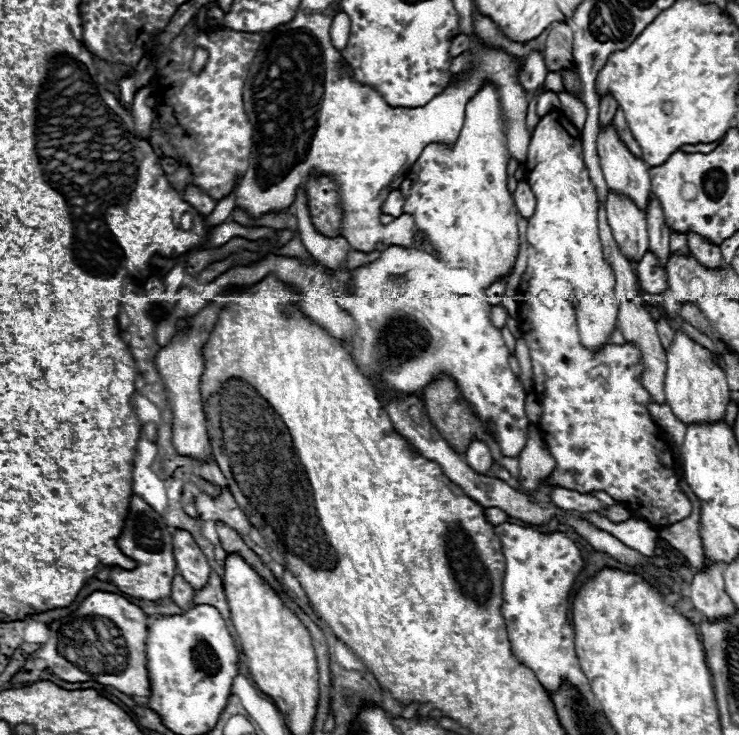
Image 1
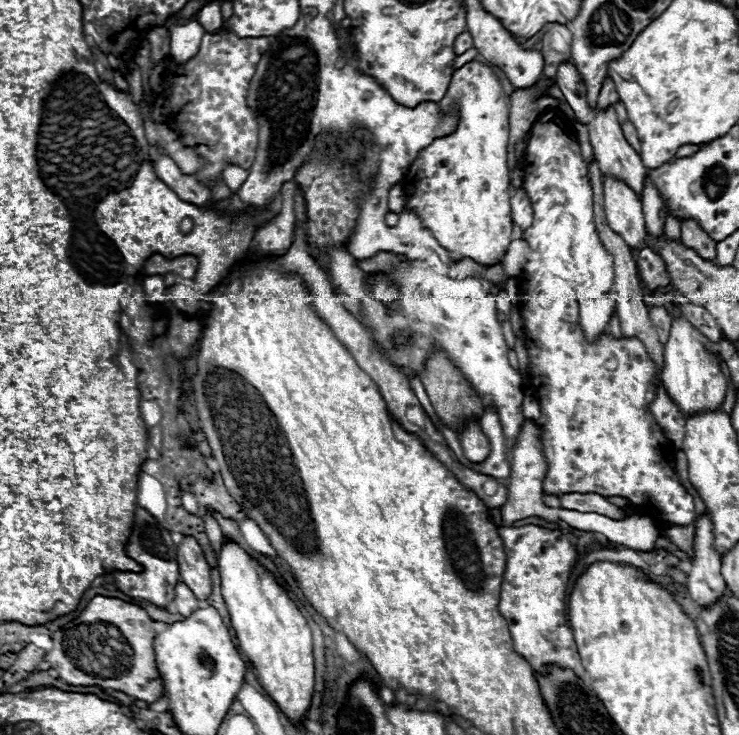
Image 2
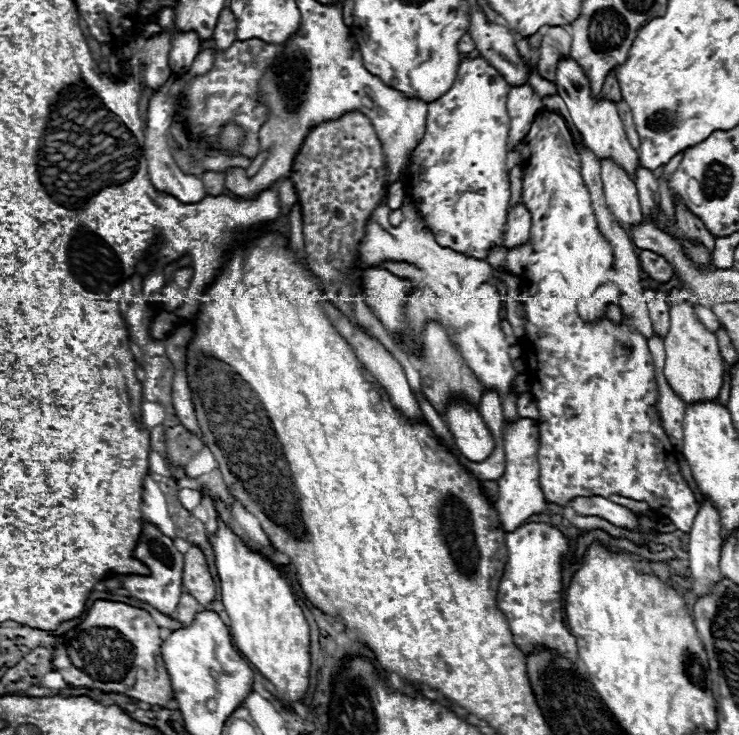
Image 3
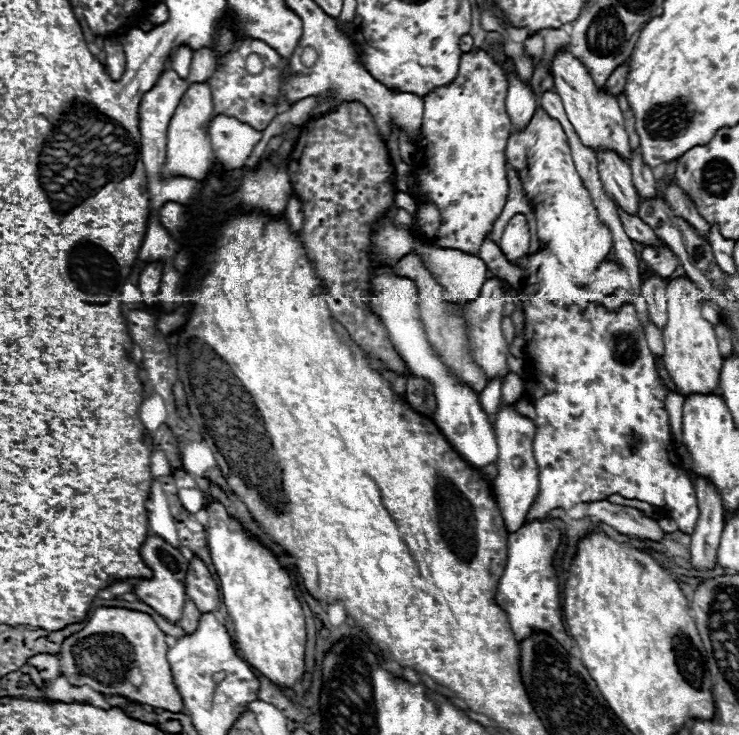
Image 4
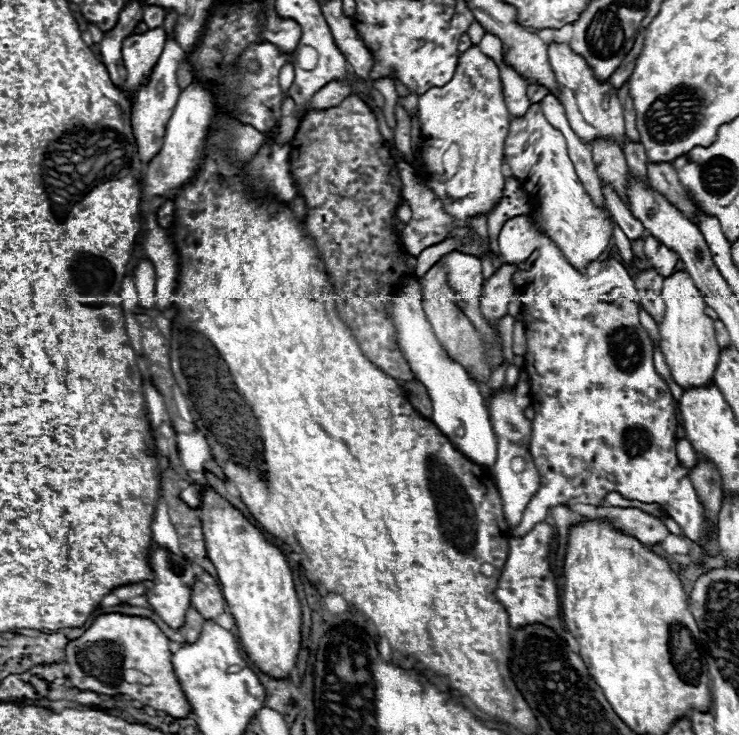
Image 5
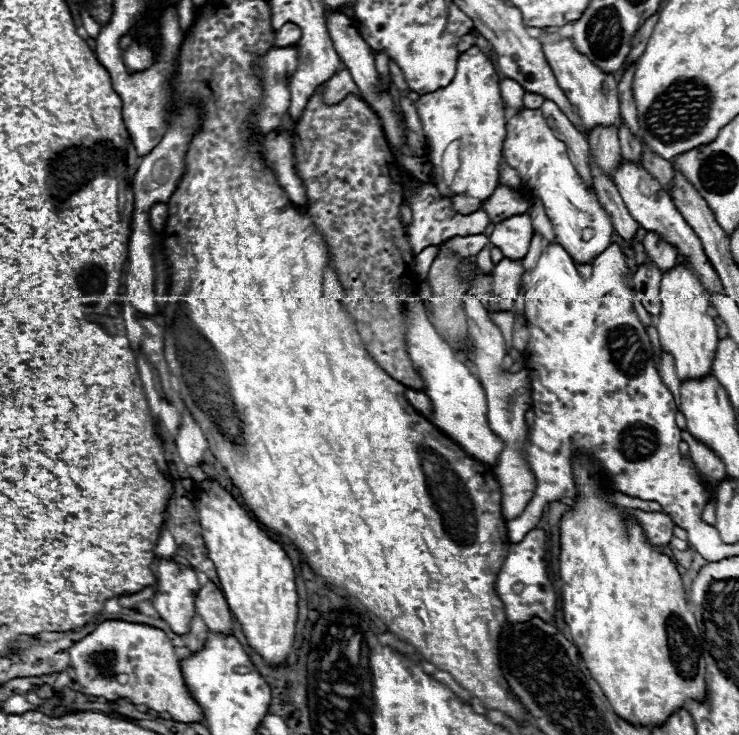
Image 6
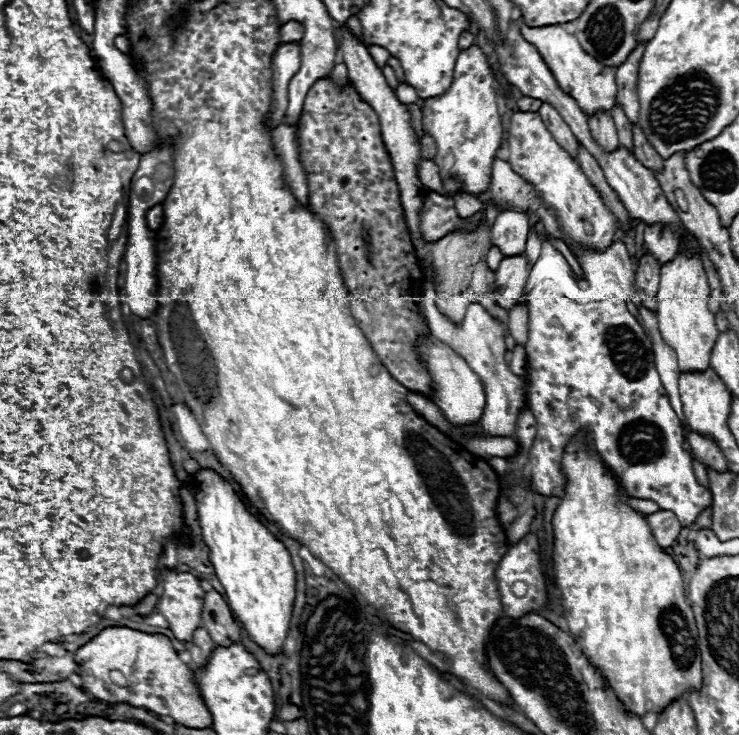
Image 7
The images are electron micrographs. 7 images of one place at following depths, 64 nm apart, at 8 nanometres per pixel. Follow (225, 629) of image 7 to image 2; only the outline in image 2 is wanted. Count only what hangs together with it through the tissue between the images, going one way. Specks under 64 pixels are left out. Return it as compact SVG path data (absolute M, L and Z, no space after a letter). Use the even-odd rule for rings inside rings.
M184 536L178 546L176 560L180 566L180 580L196 594L198 600L204 600L212 592L210 566L202 554L202 548L192 536Z

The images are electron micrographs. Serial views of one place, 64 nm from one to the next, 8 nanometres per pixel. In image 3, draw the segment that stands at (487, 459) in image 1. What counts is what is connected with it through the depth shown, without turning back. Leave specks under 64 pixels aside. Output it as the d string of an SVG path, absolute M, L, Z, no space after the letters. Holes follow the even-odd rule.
M452 402L448 406L446 424L456 440L458 450L472 462L486 460L494 450L492 434L488 432L486 424L478 410L472 410L464 402Z

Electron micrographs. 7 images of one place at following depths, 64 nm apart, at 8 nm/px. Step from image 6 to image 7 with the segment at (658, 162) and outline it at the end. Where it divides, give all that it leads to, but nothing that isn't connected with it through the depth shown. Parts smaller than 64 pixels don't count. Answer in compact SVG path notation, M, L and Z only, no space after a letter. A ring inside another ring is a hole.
M634 126L632 132L634 132L634 146L636 146L634 156L636 156L646 168L650 168L650 170L662 170L662 168L664 168L664 160L658 156L658 152L656 152L656 150L652 148L652 144L646 140L644 132L642 132L638 126Z

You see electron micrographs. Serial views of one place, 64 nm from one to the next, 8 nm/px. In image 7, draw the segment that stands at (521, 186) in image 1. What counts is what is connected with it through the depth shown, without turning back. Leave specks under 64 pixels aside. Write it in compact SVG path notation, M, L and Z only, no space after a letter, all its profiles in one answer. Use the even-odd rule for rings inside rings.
M502 212L492 226L492 244L498 246L506 256L522 254L526 250L528 230L528 214Z

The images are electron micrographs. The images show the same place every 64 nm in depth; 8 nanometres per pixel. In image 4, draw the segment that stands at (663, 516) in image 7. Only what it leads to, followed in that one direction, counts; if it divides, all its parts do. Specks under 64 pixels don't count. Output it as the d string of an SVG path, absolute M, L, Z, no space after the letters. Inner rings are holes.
M596 500L596 502L584 502L586 514L602 520L610 528L614 528L620 534L636 536L636 538L650 538L650 540L662 540L664 532L660 530L658 522L644 516L636 508L626 508L618 504L610 504L608 500Z

